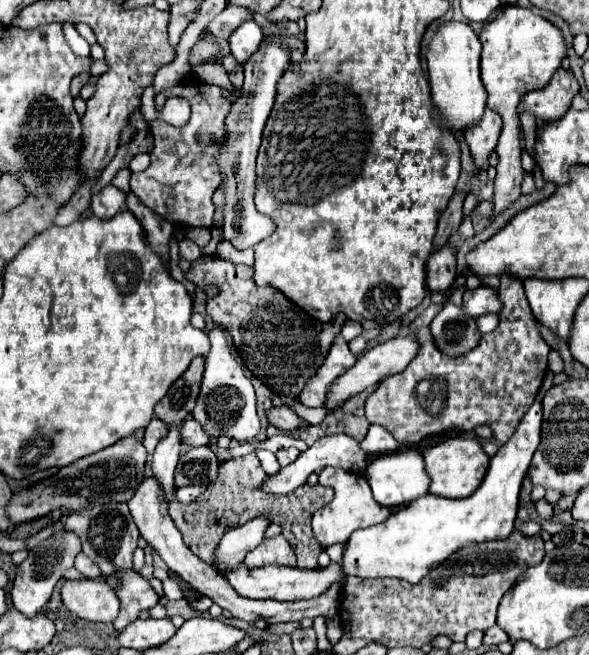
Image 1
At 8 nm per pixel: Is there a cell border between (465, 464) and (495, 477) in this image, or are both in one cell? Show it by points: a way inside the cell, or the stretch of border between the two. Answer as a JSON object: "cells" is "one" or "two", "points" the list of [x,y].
{"cells":"two","points":[[428,493],[456,499],[469,497],[484,480],[491,458]]}

